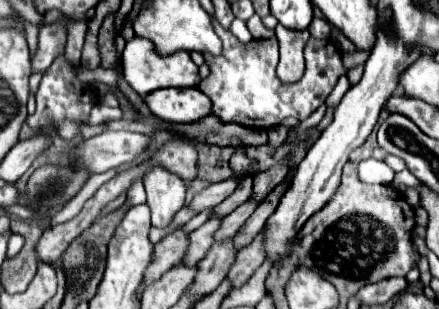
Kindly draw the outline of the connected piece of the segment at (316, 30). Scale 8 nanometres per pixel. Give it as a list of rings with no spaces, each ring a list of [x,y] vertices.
[[[314,18],[312,24],[308,26],[308,32],[314,38],[328,38],[330,36],[330,24],[324,18]]]

